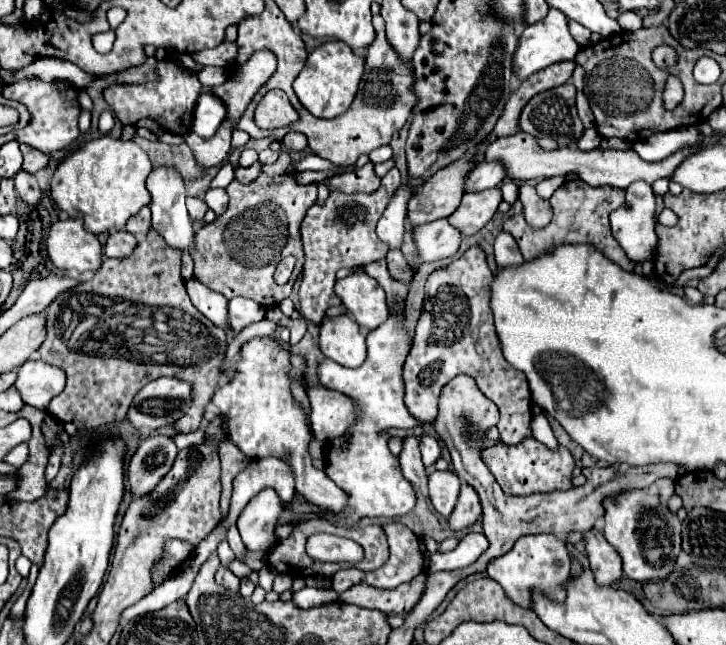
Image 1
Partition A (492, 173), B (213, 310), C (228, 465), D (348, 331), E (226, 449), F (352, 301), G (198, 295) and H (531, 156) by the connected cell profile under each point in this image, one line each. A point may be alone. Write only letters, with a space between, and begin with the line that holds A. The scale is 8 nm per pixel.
A
B G
C E
D
F
H

